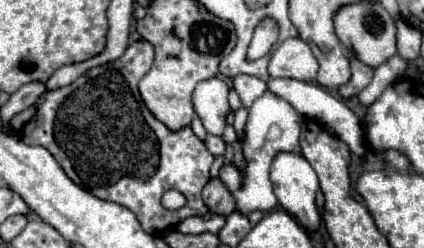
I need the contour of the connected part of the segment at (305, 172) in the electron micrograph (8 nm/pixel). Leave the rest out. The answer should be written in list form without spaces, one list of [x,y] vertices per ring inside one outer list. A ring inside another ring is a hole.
[[[278,153],[272,161],[272,183],[274,183],[274,195],[278,197],[280,205],[290,213],[294,215],[302,227],[314,231],[318,229],[320,225],[320,215],[318,215],[318,209],[316,209],[316,203],[314,203],[314,197],[316,197],[316,191],[318,191],[318,177],[316,177],[316,171],[312,169],[312,165],[306,161],[306,157],[302,153]]]

